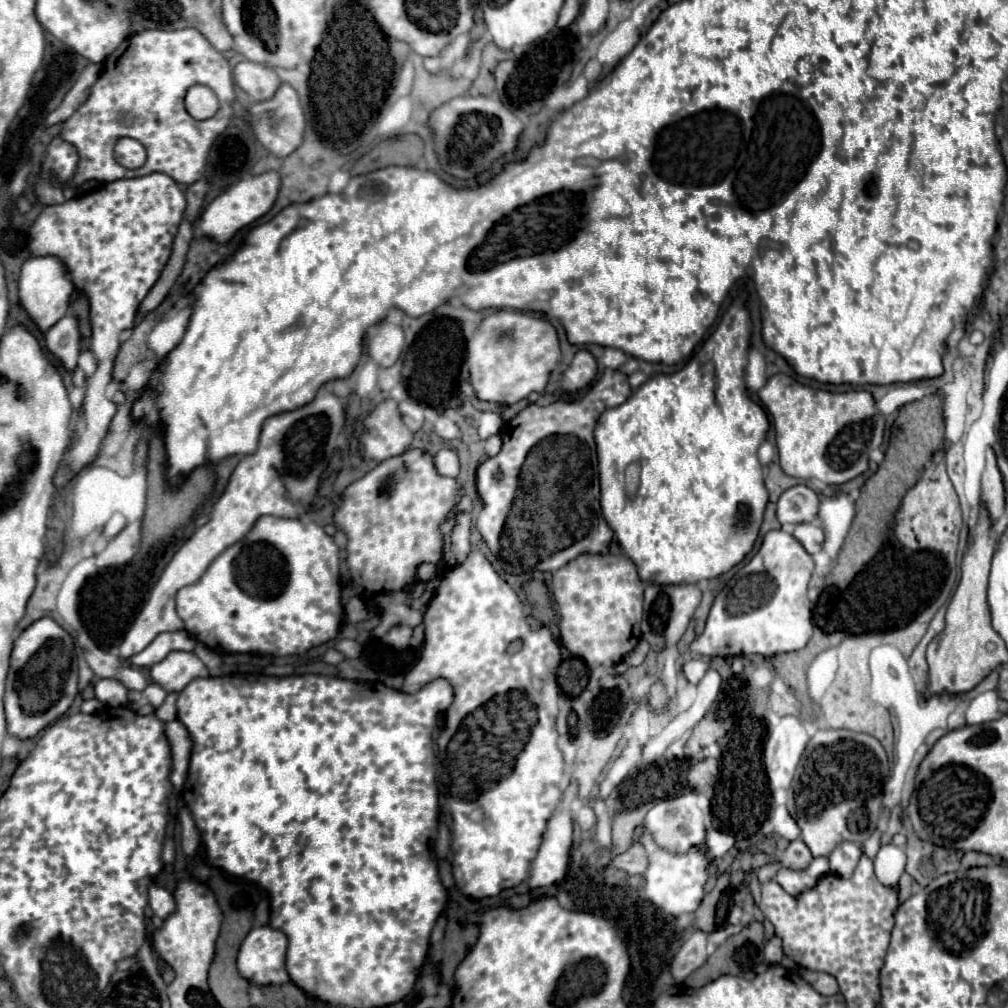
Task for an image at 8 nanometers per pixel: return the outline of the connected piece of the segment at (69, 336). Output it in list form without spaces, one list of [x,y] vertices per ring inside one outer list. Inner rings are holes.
[[[67,314],[61,318],[55,326],[51,326],[45,334],[47,348],[65,364],[69,372],[77,366],[79,358],[79,346],[81,346],[81,334],[79,334],[79,322],[73,314]]]

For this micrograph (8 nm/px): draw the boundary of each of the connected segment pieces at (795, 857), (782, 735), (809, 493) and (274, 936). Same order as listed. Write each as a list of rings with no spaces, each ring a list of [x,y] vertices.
[[[793,840],[787,850],[781,854],[781,864],[785,868],[793,868],[793,870],[801,870],[805,868],[809,862],[813,860],[809,848],[801,842],[801,840]]]
[[[783,716],[775,734],[765,742],[763,760],[771,788],[789,788],[807,742],[803,722],[797,716]]]
[[[805,484],[785,490],[777,502],[777,518],[781,524],[813,522],[819,512],[819,496]]]
[[[271,926],[253,928],[243,940],[237,956],[239,974],[257,986],[291,982],[285,968],[287,936]]]

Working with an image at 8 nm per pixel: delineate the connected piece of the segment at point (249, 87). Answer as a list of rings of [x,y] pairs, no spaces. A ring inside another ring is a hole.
[[[239,62],[233,70],[233,78],[237,86],[251,96],[251,100],[269,100],[273,92],[281,86],[279,76],[275,74],[273,68],[267,68],[263,64],[255,62]]]

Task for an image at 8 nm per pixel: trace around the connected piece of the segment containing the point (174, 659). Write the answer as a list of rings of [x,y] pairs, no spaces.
[[[171,652],[163,662],[151,666],[153,682],[167,692],[181,692],[191,680],[207,676],[207,666],[193,652]]]

